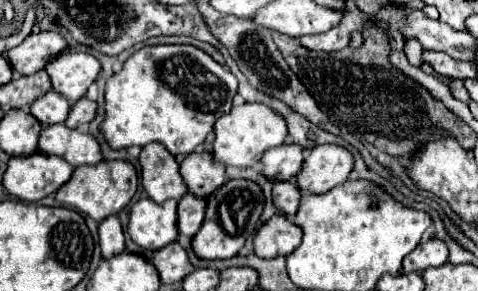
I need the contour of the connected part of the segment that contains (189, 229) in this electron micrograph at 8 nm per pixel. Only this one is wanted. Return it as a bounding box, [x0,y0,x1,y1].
[177,192,207,236]

